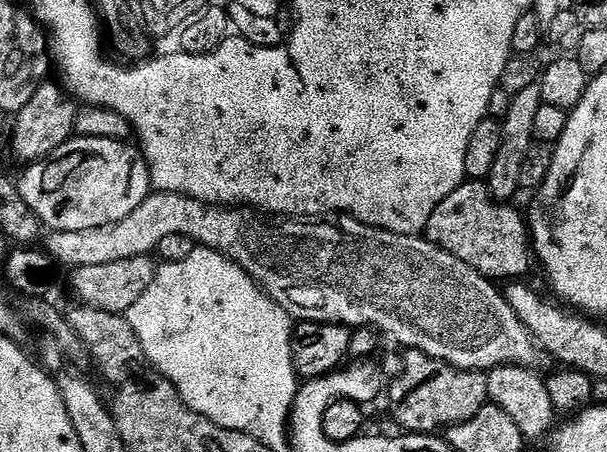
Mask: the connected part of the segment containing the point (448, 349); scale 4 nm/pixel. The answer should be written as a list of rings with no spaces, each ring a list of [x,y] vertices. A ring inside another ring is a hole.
[[[152,192],[145,201],[137,204],[137,208],[133,208],[133,212],[129,212],[129,216],[125,216],[125,220],[112,226],[85,228],[81,232],[57,230],[48,233],[45,249],[60,267],[89,268],[92,264],[113,264],[113,260],[154,255],[154,250],[166,238],[180,234],[195,242],[191,244],[216,250],[230,258],[262,293],[268,294],[281,307],[284,315],[291,317],[292,314],[299,322],[335,322],[338,326],[374,328],[380,335],[396,338],[403,348],[420,350],[422,354],[440,358],[459,370],[490,372],[496,366],[540,368],[549,362],[548,355],[539,349],[525,324],[517,320],[517,312],[513,312],[507,303],[504,291],[498,290],[492,279],[457,260],[457,256],[434,246],[423,236],[367,228],[362,231],[362,238],[331,222],[334,221],[264,216],[255,208],[220,206],[186,198],[183,194]]]

